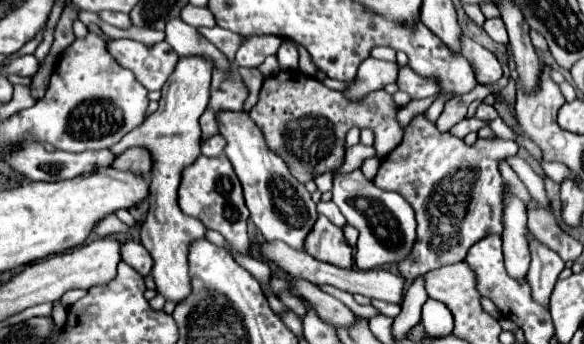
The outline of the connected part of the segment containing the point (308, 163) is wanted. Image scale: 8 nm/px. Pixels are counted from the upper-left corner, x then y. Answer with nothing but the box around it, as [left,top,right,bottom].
[249,70,402,184]

